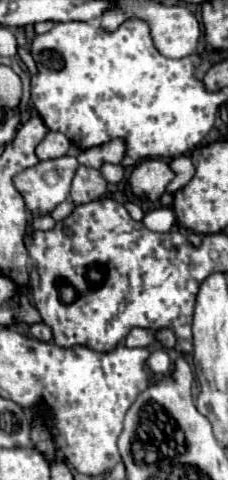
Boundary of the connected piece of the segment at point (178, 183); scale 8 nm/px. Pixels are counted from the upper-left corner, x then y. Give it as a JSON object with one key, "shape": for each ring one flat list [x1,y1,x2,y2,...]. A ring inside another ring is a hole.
{"shape":[[179,156,179,158,175,158,171,162,171,168,175,172,175,180,167,186,167,192,175,194,177,190,181,190,191,180,191,176,193,176,193,164,191,164,191,160,187,156]]}

